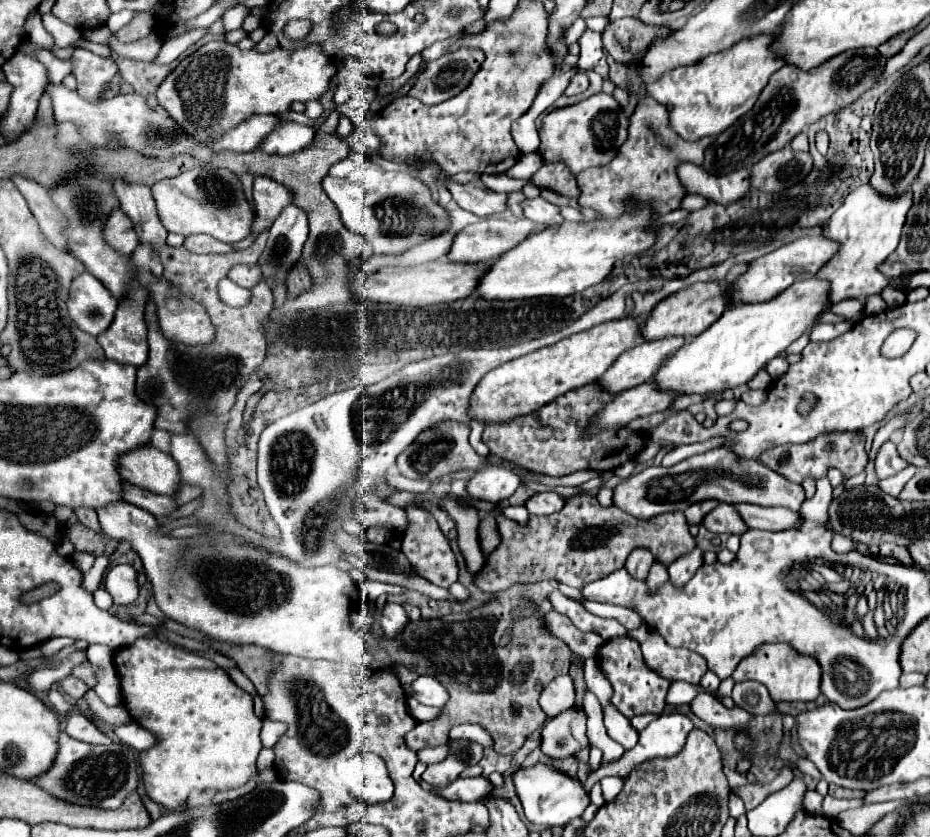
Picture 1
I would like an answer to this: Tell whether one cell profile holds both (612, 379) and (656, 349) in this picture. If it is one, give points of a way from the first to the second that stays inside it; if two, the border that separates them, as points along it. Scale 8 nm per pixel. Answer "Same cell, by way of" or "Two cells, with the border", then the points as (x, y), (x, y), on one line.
Same cell, by way of (634, 363)

